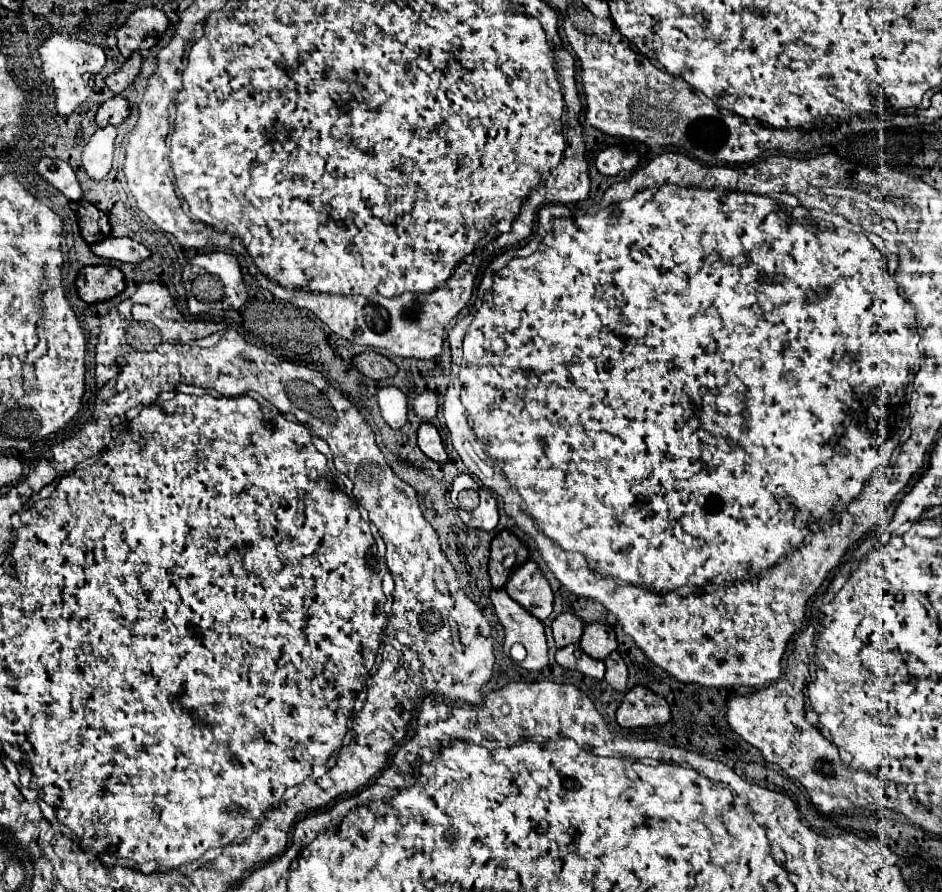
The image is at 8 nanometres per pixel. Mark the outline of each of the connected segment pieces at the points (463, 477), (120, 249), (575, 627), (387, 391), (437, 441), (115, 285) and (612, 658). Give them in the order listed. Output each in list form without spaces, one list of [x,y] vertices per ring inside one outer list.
[[[459,474],[453,480],[452,490],[450,493],[453,496],[458,496],[458,494],[465,489],[472,489],[477,491],[479,486],[468,474]]]
[[[106,237],[94,245],[90,245],[92,253],[104,259],[116,259],[124,263],[140,263],[150,257],[150,251],[134,241],[134,239],[120,239],[120,237]]]
[[[562,613],[552,621],[552,635],[558,647],[578,643],[582,629],[584,629],[584,623],[572,613]]]
[[[382,387],[378,391],[378,403],[380,403],[382,417],[390,427],[400,429],[406,423],[408,401],[398,387]]]
[[[422,423],[418,429],[418,447],[422,449],[424,455],[428,455],[436,463],[446,463],[446,451],[442,445],[442,437],[436,431],[432,423]]]
[[[112,265],[82,267],[76,279],[76,289],[80,299],[86,303],[106,301],[124,289],[124,275]]]
[[[614,651],[612,655],[608,655],[604,659],[606,663],[606,683],[616,689],[616,691],[626,691],[626,681],[628,681],[628,669],[626,663],[622,659],[622,655],[618,651]]]

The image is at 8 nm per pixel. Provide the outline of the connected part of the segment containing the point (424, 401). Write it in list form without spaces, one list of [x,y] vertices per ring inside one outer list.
[[[432,391],[420,393],[420,395],[414,399],[412,409],[414,409],[414,413],[416,413],[418,417],[422,417],[424,421],[430,421],[430,419],[438,413],[438,397],[436,397],[436,393],[432,393]]]

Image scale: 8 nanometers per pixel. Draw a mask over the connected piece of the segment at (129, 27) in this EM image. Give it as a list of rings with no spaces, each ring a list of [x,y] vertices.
[[[142,7],[130,13],[126,23],[116,31],[118,49],[124,57],[130,57],[132,51],[152,49],[164,29],[168,27],[168,17],[156,7]]]

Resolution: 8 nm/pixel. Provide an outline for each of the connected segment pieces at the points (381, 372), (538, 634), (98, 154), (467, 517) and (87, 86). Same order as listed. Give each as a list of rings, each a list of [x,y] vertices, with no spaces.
[[[366,351],[366,353],[356,355],[354,367],[370,379],[388,379],[388,377],[396,375],[396,365],[388,357],[374,353],[374,351]]]
[[[492,591],[490,599],[496,609],[498,621],[504,627],[504,653],[508,653],[514,643],[522,643],[528,655],[518,665],[528,671],[544,669],[548,665],[544,625],[538,619],[534,619],[524,607],[520,607],[514,599],[510,599],[506,591]]]
[[[106,125],[98,129],[90,141],[84,145],[82,151],[82,167],[86,169],[90,179],[104,179],[112,167],[112,155],[114,155],[114,139],[116,139],[116,127]]]
[[[480,489],[480,505],[474,511],[460,511],[460,519],[468,527],[494,531],[498,525],[498,503],[488,489]]]
[[[68,31],[52,33],[42,41],[38,47],[40,61],[42,61],[42,75],[54,87],[56,95],[56,111],[60,115],[70,115],[80,103],[84,103],[94,87],[94,77],[106,65],[106,53],[98,45],[90,45],[72,37]]]

